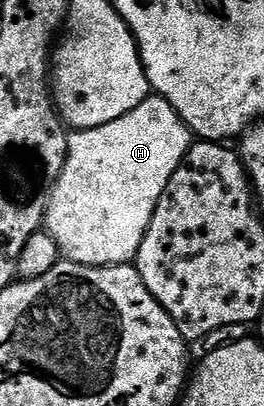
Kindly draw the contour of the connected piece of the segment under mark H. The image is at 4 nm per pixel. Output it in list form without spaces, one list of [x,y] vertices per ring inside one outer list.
[[[160,97],[145,99],[135,105],[131,113],[119,117],[119,121],[107,121],[107,125],[86,131],[73,131],[69,135],[63,171],[49,193],[47,212],[47,230],[61,248],[69,249],[72,243],[82,243],[81,251],[73,251],[70,255],[68,252],[68,262],[110,267],[112,263],[136,260],[147,225],[155,213],[155,205],[194,142],[193,132],[181,120],[179,113],[175,113],[168,101]]]

